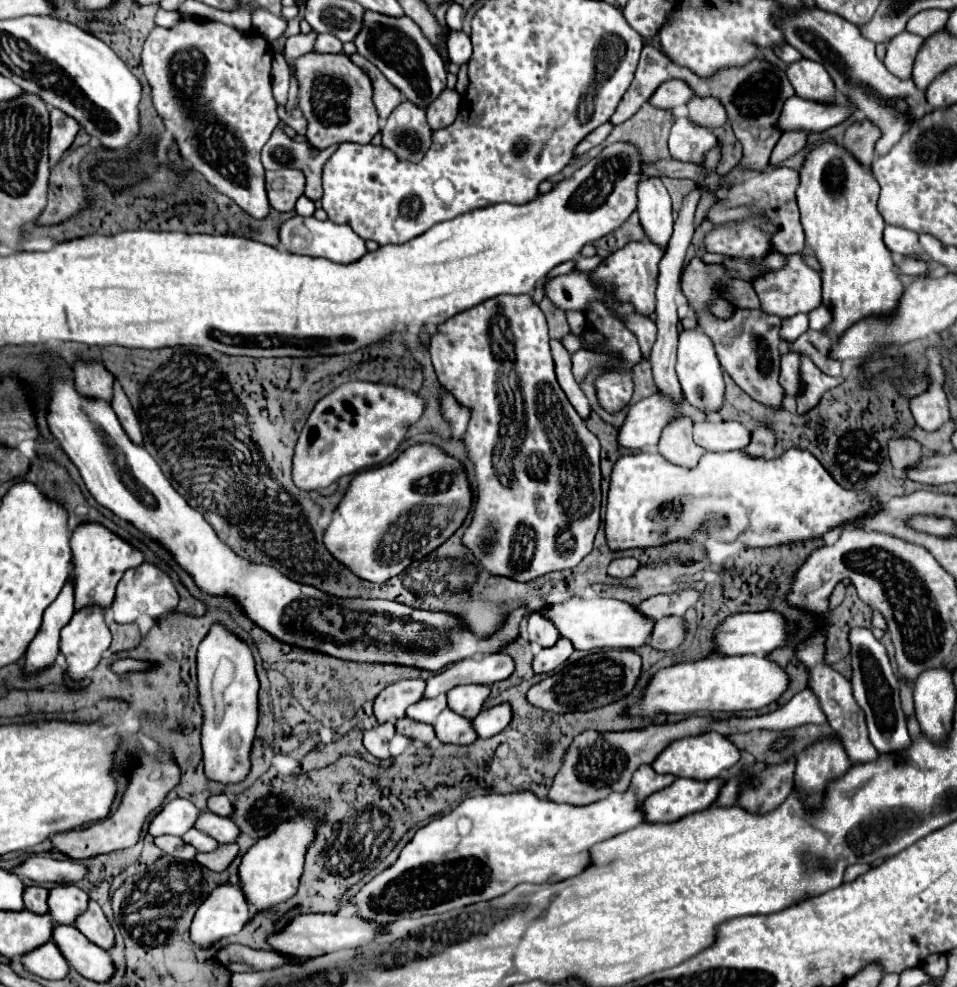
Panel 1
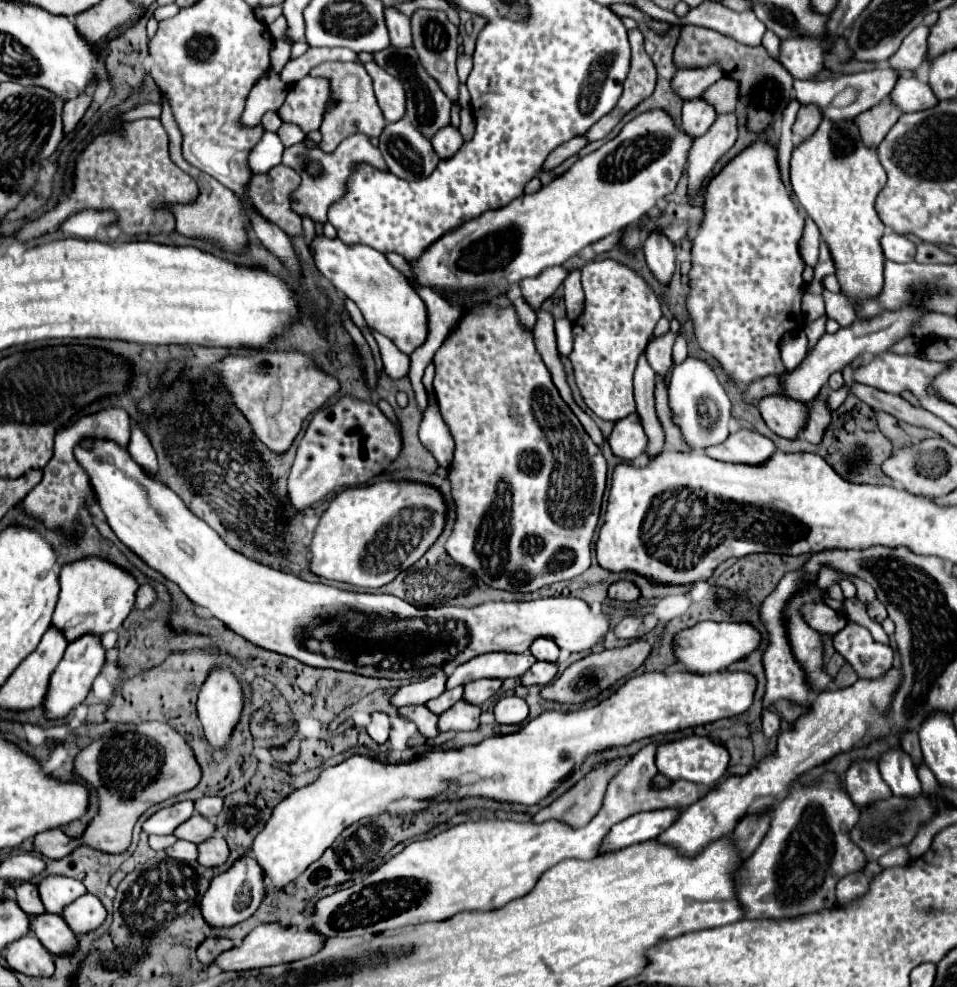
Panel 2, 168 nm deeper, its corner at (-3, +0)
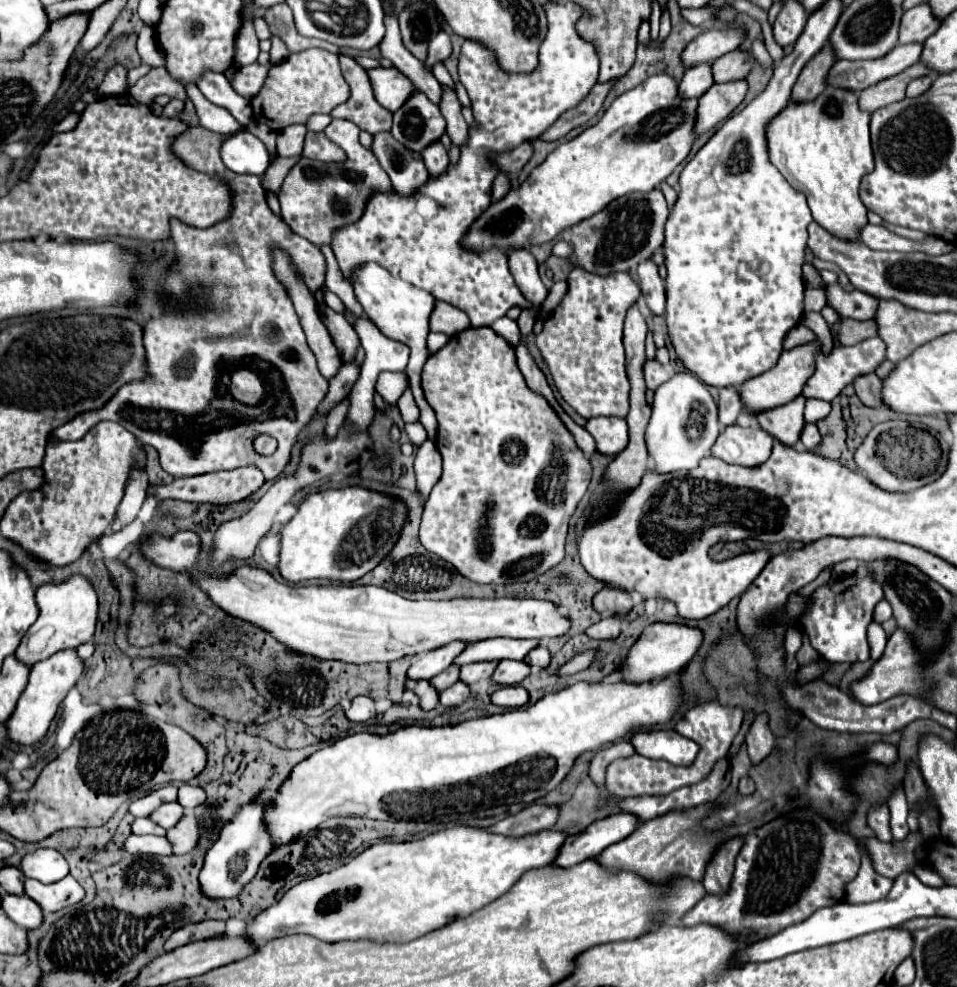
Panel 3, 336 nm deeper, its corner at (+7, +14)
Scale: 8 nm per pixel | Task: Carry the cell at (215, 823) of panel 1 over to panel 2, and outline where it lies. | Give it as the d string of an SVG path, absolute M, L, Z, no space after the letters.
M195 814L195 816L191 816L191 820L185 820L179 828L175 828L173 834L179 840L187 840L187 842L199 844L199 842L207 840L213 834L213 830L215 830L215 826L207 818Z

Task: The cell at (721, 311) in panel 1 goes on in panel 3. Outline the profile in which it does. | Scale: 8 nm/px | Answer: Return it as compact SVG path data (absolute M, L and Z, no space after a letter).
M647 360L645 362L645 382L649 390L657 390L657 386L661 386L661 382L665 382L671 376L671 370L665 368L661 362Z

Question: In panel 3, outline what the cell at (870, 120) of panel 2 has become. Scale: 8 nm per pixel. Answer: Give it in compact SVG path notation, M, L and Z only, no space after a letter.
M915 64L915 66L909 66L907 70L903 70L901 74L895 74L891 78L885 78L881 82L877 82L875 86L869 86L865 88L861 94L859 94L859 108L863 112L869 112L873 114L875 110L891 104L891 102L897 102L897 100L903 100L905 98L905 88L907 84L913 80L913 78L919 78L919 76L925 76L925 74L931 74L929 70L925 70L925 66L921 64Z

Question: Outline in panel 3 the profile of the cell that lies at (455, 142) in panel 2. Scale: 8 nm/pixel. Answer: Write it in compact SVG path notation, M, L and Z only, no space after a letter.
M431 142L423 152L421 156L425 158L425 166L429 166L429 176L433 174L441 174L441 170L445 170L445 166L449 164L449 158L447 158L447 150L445 146L439 142Z

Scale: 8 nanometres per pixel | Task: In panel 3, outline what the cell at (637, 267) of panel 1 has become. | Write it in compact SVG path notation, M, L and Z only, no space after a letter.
M575 268L569 274L569 290L557 310L547 318L537 346L553 374L561 396L585 418L621 416L629 412L629 380L621 346L623 322L629 306L641 296L641 288L627 272L607 276Z

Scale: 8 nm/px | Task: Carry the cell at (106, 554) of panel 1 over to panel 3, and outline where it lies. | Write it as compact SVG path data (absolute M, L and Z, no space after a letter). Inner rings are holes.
M73 574L63 582L47 582L43 586L39 586L37 588L37 604L39 604L39 618L27 630L27 634L23 636L23 640L17 648L17 658L25 660L25 664L31 666L39 660L49 658L49 654L55 654L57 650L77 648L79 644L89 642L93 638L95 626L97 626L97 616L99 616L99 594L87 576ZM47 628L49 628L49 644L41 652L31 652L29 638Z

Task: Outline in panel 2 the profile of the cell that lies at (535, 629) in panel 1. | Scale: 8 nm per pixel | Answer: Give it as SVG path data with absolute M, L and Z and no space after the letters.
M539 638L531 644L531 654L537 658L537 660L543 660L543 662L557 662L559 658L559 648L553 640L549 638Z

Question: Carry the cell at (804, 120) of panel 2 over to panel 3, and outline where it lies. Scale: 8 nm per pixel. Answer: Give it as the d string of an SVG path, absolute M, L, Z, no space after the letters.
M825 46L819 54L815 54L805 68L801 70L793 92L791 92L791 100L793 104L805 104L815 100L823 90L825 90L825 74L829 72L829 66L835 62L833 52L829 50L829 46Z

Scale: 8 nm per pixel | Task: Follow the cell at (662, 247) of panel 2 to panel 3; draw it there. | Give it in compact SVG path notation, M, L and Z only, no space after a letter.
M647 258L637 266L637 276L641 278L641 292L647 300L647 306L653 314L665 312L665 282L659 276L659 266Z

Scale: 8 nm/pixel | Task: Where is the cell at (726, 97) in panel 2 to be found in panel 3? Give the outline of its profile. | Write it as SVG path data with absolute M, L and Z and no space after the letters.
M733 50L713 62L713 80L715 84L725 84L725 82L735 82L747 76L747 72L753 66L753 56L741 54L741 50Z

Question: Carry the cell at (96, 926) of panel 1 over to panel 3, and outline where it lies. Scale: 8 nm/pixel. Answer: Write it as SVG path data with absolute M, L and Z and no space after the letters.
M69 874L53 884L43 884L39 880L25 880L25 894L41 906L43 914L49 914L81 902L85 898L85 888Z

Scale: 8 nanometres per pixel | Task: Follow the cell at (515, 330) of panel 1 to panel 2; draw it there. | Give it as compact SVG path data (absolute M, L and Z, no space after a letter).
M483 304L481 308L475 308L473 312L467 312L457 328L449 334L449 338L443 342L443 346L437 350L435 358L435 378L433 378L433 390L437 404L441 408L441 416L455 440L455 456L449 466L449 482L451 482L451 500L455 504L455 526L451 532L451 538L445 542L445 552L463 568L473 570L487 586L507 592L535 592L545 586L551 586L561 580L571 580L579 574L583 574L591 564L591 538L599 520L601 510L601 498L605 490L605 472L607 464L601 454L601 450L591 442L575 414L569 410L569 406L561 400L557 388L551 382L551 376L535 348L533 334L527 332L513 310L513 306L499 310L495 304Z

